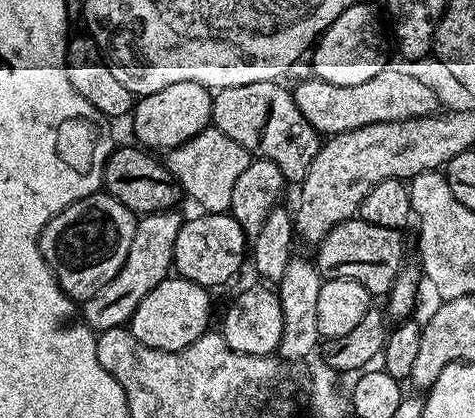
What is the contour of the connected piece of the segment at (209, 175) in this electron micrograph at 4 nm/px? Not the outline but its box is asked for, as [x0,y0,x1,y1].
[164,127,251,213]

